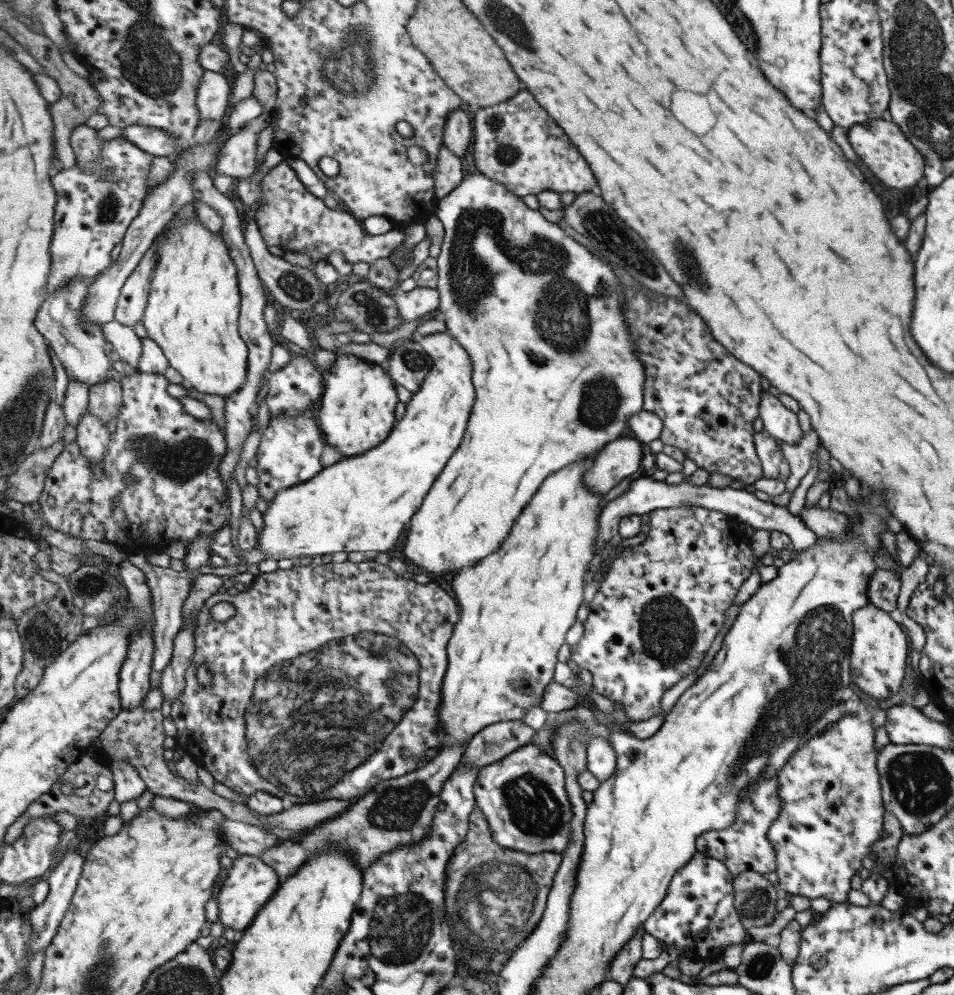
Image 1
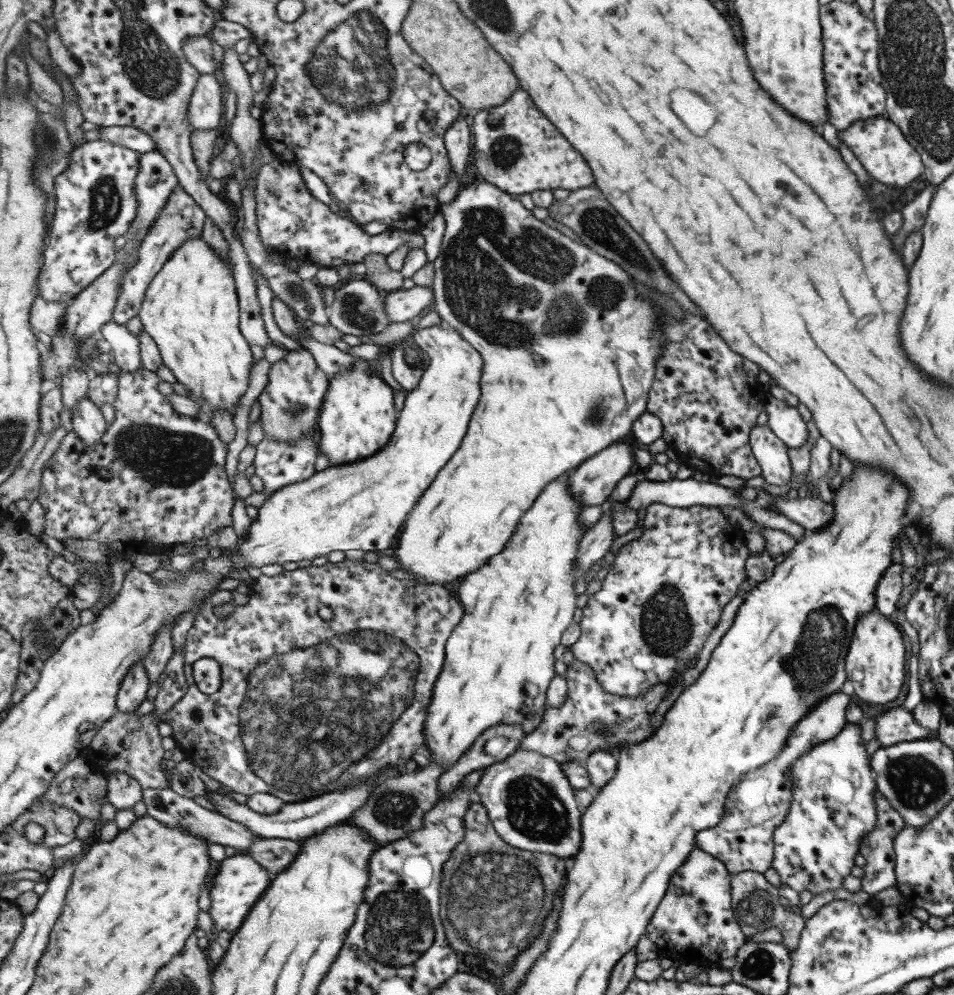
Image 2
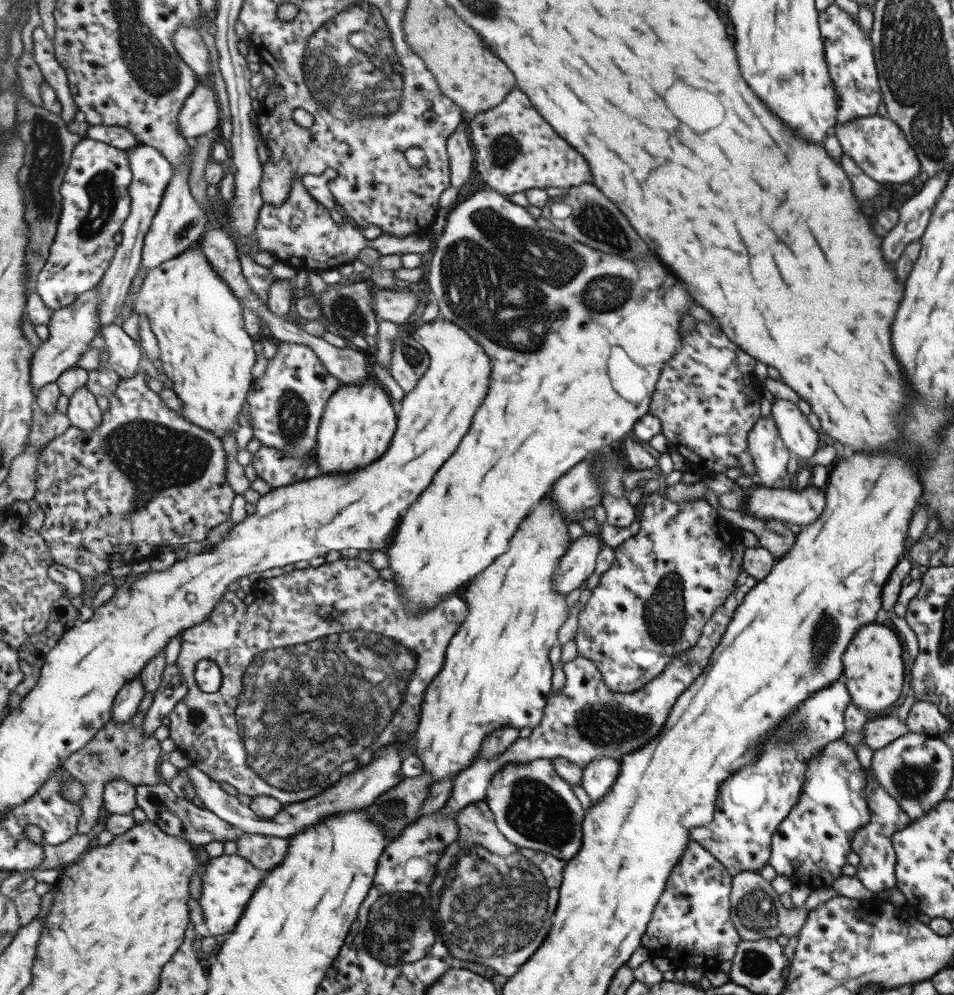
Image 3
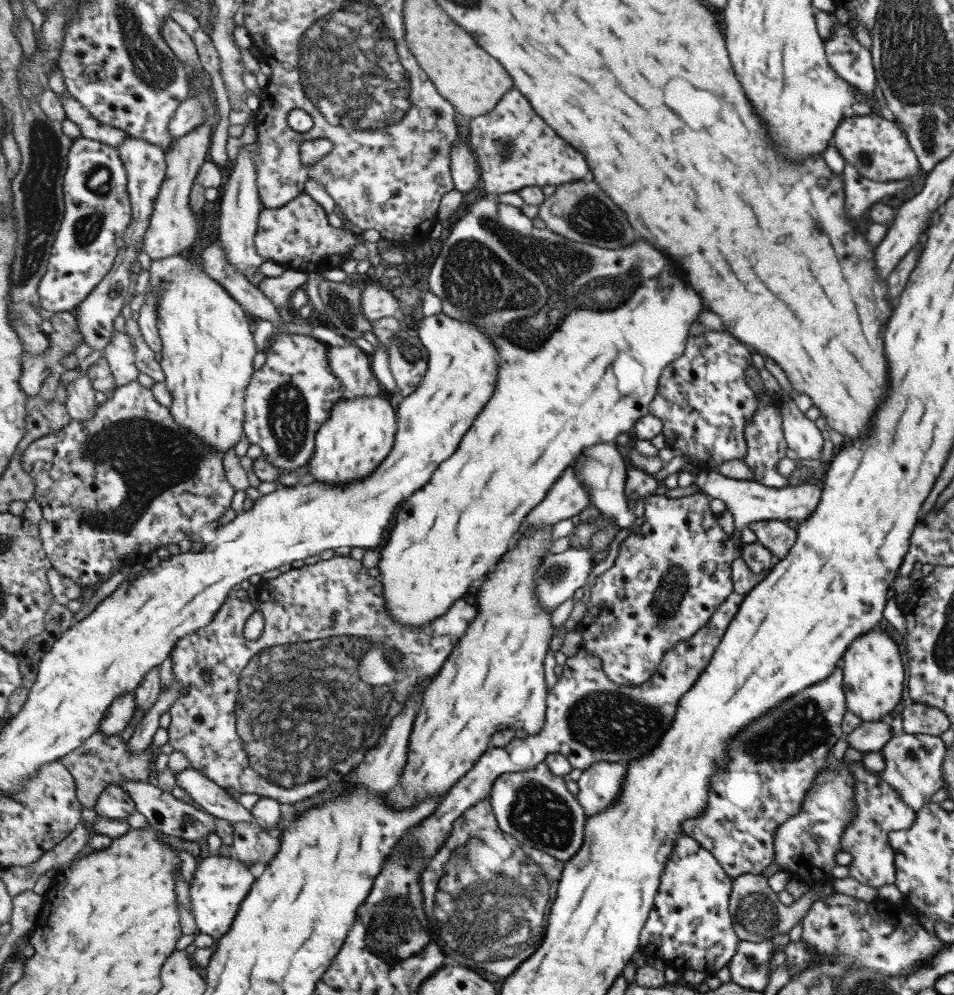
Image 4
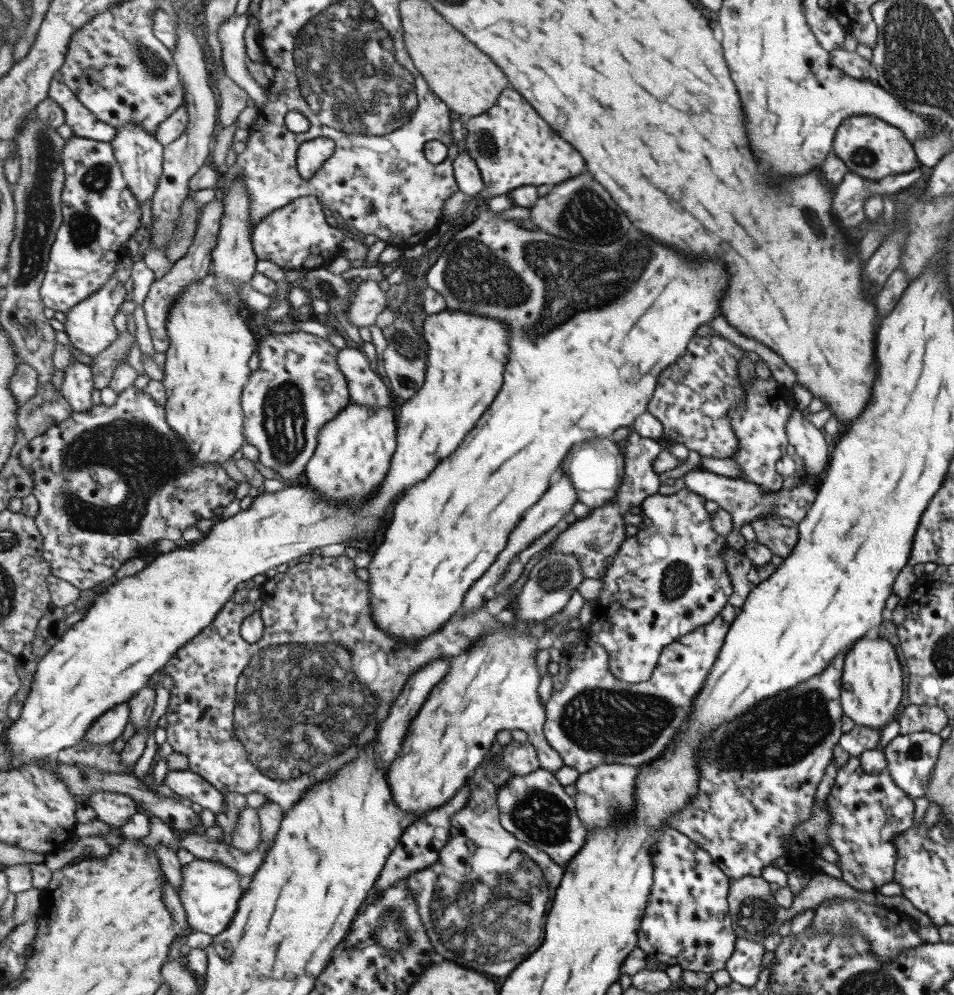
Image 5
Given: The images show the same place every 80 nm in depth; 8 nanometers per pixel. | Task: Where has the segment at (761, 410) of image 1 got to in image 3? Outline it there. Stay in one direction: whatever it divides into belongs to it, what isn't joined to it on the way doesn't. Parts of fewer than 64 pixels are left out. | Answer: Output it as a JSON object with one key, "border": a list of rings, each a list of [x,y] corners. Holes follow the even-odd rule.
{"border":[[[773,399],[770,409],[779,436],[793,454],[809,459],[818,449],[821,432],[814,431],[798,406],[785,399]]]}

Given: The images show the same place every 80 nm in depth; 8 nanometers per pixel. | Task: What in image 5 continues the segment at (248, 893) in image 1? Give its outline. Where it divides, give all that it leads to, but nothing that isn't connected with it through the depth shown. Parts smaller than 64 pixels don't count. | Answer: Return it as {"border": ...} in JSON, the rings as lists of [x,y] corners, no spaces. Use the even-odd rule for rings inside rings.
{"border":[[[198,859],[182,867],[179,895],[188,914],[189,924],[195,931],[213,936],[225,932],[237,914],[244,892],[241,875],[223,863]]]}

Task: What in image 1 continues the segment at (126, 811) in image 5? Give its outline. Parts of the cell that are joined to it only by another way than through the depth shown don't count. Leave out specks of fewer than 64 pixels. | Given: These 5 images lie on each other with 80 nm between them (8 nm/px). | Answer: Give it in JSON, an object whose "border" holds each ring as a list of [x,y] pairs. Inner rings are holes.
{"border":[[[115,760],[109,766],[114,774],[116,800],[120,804],[143,796],[146,782],[130,762]]]}

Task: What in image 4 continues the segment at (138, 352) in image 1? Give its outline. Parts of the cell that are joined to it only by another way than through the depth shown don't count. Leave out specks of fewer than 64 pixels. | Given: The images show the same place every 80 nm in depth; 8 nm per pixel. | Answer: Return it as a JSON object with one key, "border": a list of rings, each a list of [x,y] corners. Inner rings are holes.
{"border":[[[115,331],[113,340],[106,346],[105,351],[117,387],[138,380],[141,372],[136,363],[136,350],[133,350],[131,337],[127,333]]]}

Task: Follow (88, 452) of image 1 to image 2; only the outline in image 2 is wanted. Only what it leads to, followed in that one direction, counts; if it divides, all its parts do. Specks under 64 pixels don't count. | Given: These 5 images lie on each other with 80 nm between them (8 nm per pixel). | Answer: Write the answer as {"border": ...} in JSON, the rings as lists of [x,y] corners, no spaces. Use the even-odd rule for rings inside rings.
{"border":[[[89,396],[80,400],[72,410],[71,421],[73,430],[88,444],[89,448],[94,448],[108,429],[108,422],[103,412]]]}

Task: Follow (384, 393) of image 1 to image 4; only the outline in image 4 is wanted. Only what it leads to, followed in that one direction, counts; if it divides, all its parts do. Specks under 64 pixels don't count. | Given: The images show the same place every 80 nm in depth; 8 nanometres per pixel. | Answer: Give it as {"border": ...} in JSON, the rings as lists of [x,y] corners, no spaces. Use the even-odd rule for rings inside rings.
{"border":[[[386,394],[355,396],[341,399],[330,419],[316,435],[314,458],[307,469],[315,481],[327,484],[353,484],[378,471],[393,450],[398,432],[398,411],[391,406]]]}

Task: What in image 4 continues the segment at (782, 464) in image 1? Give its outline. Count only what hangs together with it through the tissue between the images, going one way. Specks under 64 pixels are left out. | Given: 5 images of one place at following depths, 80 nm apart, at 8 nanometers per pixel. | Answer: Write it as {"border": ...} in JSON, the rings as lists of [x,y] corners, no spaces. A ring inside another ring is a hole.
{"border":[[[765,388],[754,394],[757,406],[751,418],[744,424],[743,440],[745,441],[745,456],[742,460],[749,468],[752,474],[752,480],[769,488],[783,488],[790,486],[793,478],[785,478],[779,473],[775,465],[778,460],[785,456],[786,442],[781,428],[781,415],[779,404],[782,402],[782,396],[778,396],[773,391],[767,391]],[[763,398],[767,398],[770,404],[766,404]]]}

